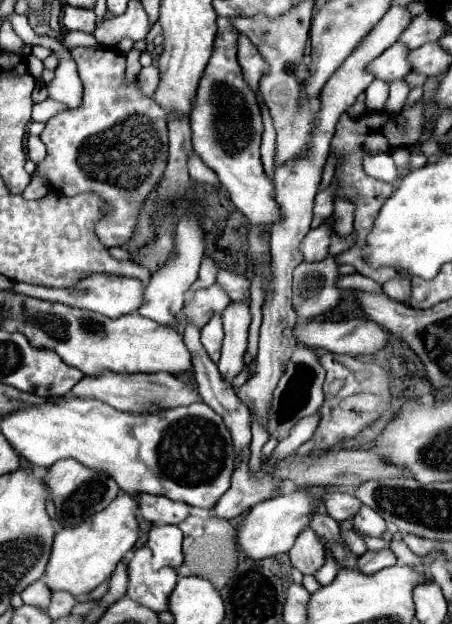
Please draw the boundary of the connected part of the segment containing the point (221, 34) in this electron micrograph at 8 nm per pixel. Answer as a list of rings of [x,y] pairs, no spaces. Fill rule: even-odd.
[[[218,17],[218,35],[214,39],[212,57],[200,79],[196,103],[190,113],[192,145],[200,159],[218,173],[222,187],[228,189],[232,203],[246,219],[252,225],[270,227],[280,221],[280,205],[274,199],[274,185],[260,161],[262,117],[236,59],[236,37],[238,31],[232,27],[232,21]]]

